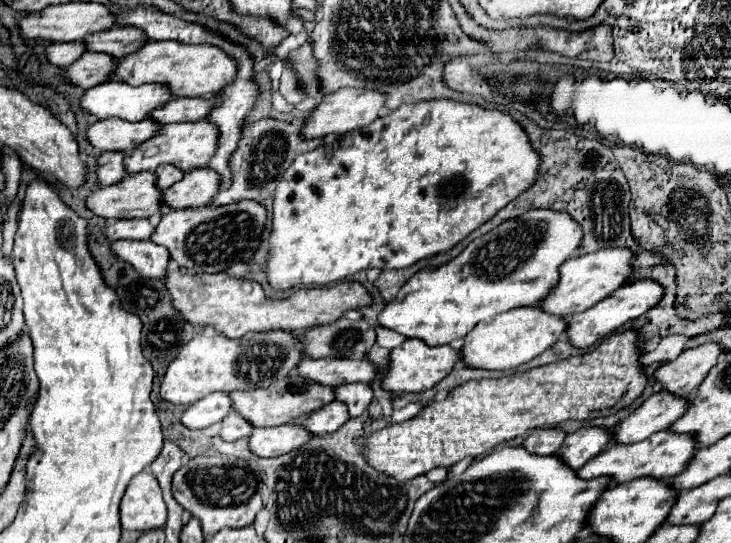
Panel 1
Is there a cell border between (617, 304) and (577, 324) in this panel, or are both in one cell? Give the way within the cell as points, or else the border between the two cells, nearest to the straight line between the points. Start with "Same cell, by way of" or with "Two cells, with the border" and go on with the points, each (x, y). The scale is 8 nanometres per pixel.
Same cell, by way of (594, 315)

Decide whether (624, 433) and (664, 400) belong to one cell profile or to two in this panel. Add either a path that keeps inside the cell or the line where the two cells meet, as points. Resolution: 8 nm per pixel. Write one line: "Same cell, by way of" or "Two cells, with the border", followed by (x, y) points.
Same cell, by way of (654, 410)

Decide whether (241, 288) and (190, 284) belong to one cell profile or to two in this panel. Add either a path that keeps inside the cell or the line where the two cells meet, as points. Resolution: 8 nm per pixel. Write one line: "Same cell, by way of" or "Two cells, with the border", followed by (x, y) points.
Same cell, by way of (217, 288)

